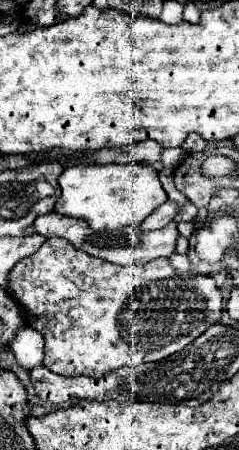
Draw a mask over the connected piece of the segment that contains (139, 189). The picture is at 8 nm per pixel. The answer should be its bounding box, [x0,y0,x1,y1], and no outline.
[55,164,167,230]

